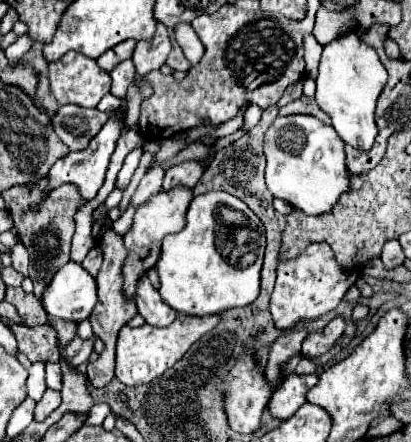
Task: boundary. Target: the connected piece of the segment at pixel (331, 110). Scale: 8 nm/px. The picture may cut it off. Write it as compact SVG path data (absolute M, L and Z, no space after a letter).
M348 32L324 46L320 72L316 78L316 102L332 118L332 126L338 136L346 144L362 152L374 146L378 134L378 126L374 122L374 108L386 80L388 74L376 50L372 46L366 46L360 36L356 36L356 32Z

